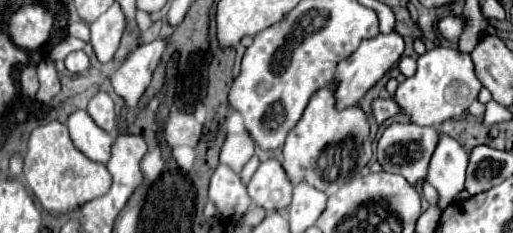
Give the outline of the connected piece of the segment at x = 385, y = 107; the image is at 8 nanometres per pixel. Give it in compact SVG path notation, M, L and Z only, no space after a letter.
M376 98L374 102L372 102L372 116L374 116L374 120L378 122L378 124L382 124L386 118L390 118L390 116L394 116L396 112L400 112L400 108L398 108L398 104L394 102L394 100L382 100L382 98Z

